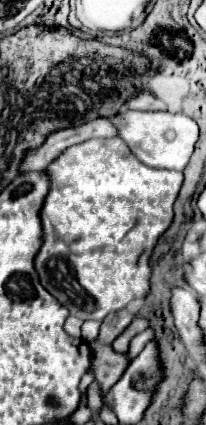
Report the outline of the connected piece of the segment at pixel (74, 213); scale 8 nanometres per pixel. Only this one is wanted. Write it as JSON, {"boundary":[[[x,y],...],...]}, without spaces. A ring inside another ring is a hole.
{"boundary":[[[94,138],[94,140],[86,140],[82,144],[74,144],[70,148],[66,148],[58,158],[54,158],[48,168],[46,174],[50,178],[50,190],[46,194],[46,200],[42,204],[40,210],[40,218],[42,218],[42,248],[38,250],[36,258],[34,258],[34,268],[40,276],[40,284],[44,284],[44,288],[60,302],[64,304],[72,316],[80,318],[80,320],[104,320],[110,312],[118,312],[122,308],[126,308],[128,302],[132,302],[134,298],[144,298],[150,290],[150,254],[152,248],[156,246],[158,238],[164,234],[164,230],[170,226],[172,222],[172,204],[178,196],[180,184],[182,184],[182,172],[172,172],[172,170],[154,170],[150,166],[144,166],[132,152],[130,148],[120,140],[120,138]]]}

